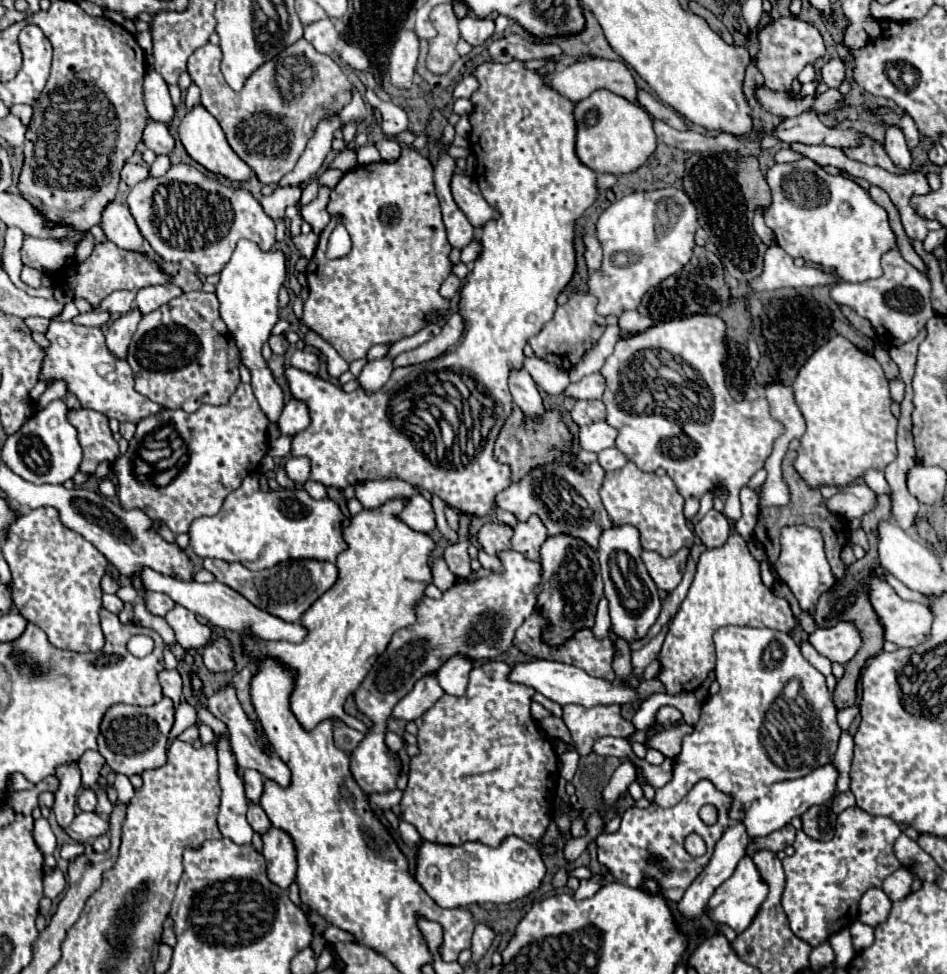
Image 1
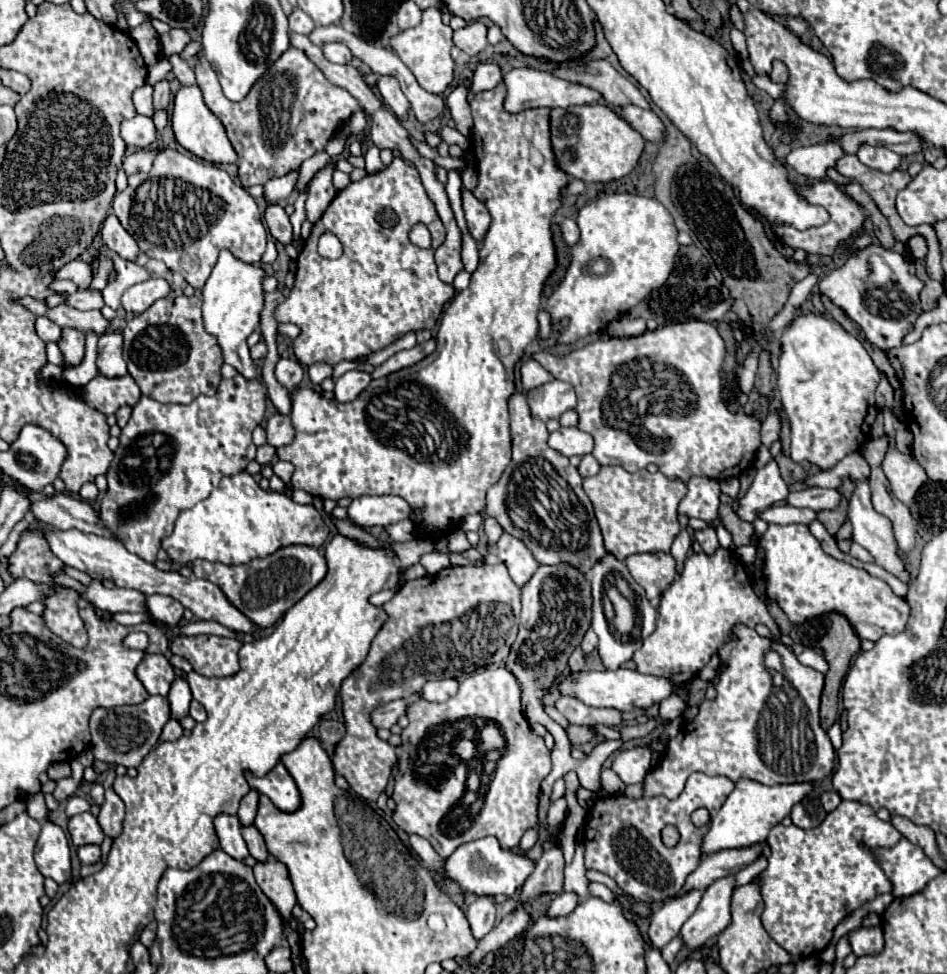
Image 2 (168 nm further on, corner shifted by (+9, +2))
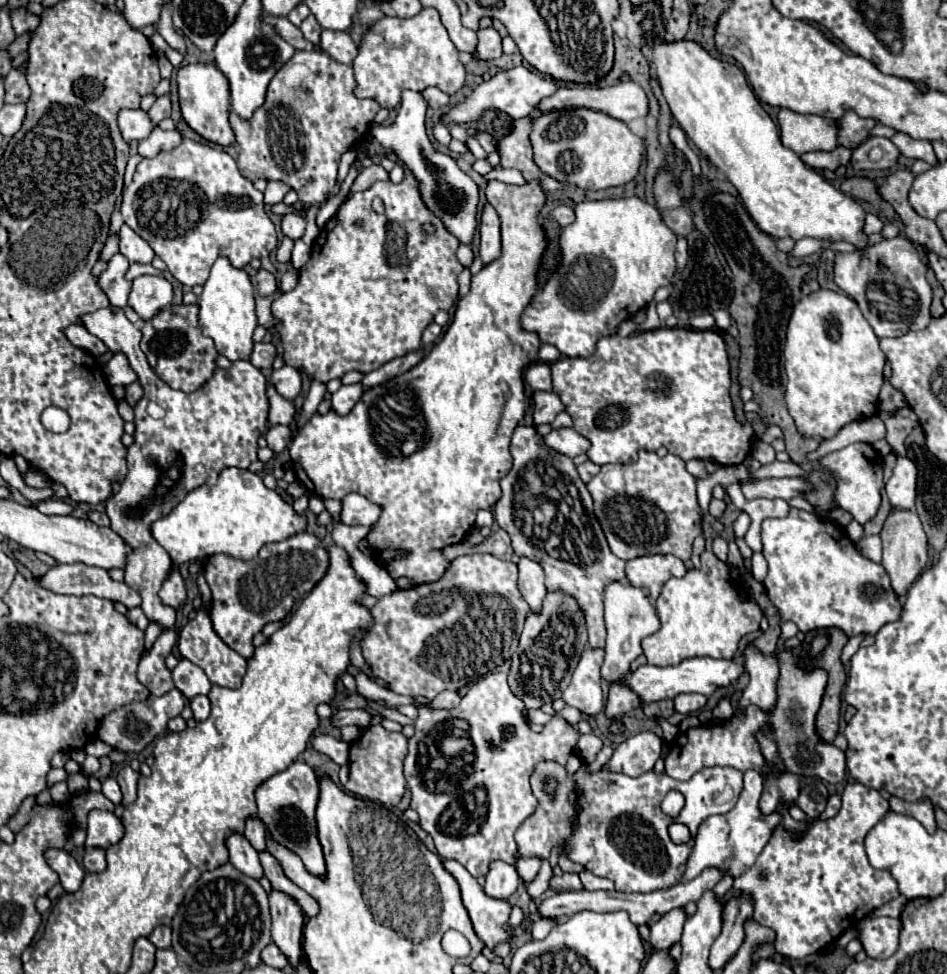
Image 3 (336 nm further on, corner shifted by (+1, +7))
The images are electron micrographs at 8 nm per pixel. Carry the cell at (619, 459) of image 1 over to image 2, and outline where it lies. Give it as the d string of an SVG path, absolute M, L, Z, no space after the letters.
M593 454L583 456L583 460L581 460L581 464L579 464L579 472L581 472L581 476L583 476L583 478L597 474L597 472L599 472L599 468L601 468L601 464L595 460L595 456L593 456Z

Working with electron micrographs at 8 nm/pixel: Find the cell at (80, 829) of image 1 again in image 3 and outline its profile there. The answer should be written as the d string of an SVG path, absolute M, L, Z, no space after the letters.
M91 811L87 823L87 841L85 847L109 849L111 845L119 843L125 835L121 819L111 811Z

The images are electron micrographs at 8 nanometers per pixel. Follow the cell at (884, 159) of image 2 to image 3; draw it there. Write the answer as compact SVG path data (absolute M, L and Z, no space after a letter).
M871 137L867 143L859 145L851 155L851 167L861 169L889 169L895 165L899 149L887 137Z

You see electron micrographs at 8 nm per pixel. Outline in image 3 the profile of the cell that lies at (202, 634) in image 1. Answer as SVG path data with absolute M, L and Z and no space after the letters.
M171 567L169 577L161 585L159 597L163 599L163 603L167 603L169 607L175 607L175 609L185 603L185 597L187 597L185 583L183 583L183 577L181 577L181 573L179 573L177 567Z

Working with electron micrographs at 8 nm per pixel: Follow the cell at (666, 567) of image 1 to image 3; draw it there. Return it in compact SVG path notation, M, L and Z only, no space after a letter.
M645 555L627 561L625 573L629 585L643 589L649 599L655 601L665 581L669 577L683 577L687 573L687 567L673 555Z

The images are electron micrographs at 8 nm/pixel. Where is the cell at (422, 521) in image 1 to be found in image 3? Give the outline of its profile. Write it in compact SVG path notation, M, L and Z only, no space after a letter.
M349 493L341 499L341 523L371 527L379 519L379 507L359 493Z

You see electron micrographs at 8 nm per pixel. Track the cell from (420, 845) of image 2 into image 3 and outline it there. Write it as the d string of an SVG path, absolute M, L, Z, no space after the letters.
M445 859L443 865L447 871L457 879L461 887L461 897L463 905L471 917L473 929L477 937L483 941L485 947L493 949L499 943L511 941L515 931L509 927L509 915L511 915L511 903L503 899L493 899L489 897L483 887L477 883L475 877L457 861Z

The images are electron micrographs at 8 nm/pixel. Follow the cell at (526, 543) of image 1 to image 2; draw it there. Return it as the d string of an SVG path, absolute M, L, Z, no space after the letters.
M503 532L503 536L499 538L497 552L517 586L523 586L539 566L527 544L509 532Z

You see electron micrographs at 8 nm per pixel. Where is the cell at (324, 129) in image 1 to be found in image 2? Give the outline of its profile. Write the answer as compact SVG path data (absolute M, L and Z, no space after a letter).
M289 170L289 172L287 172L285 176L281 176L281 178L271 178L271 180L265 184L265 200L267 200L267 202L285 200L285 198L295 190L297 178L299 178L299 170Z

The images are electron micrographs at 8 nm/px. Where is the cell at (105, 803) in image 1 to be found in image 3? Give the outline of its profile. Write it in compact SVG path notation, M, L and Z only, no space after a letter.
M107 777L107 779L103 781L103 795L105 795L107 799L111 799L115 805L121 803L123 795L121 795L121 789L119 789L119 785L117 785L117 781L115 781L113 777Z

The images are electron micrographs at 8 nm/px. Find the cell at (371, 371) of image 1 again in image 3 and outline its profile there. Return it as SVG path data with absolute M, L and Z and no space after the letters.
M357 383L357 385L343 385L337 393L331 395L331 409L337 415L347 415L353 409L353 405L359 401L361 395L363 395L361 383Z

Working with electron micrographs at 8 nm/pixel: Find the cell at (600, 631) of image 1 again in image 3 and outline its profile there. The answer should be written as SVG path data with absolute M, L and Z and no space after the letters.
M603 649L583 651L581 661L573 671L571 683L563 691L563 701L569 707L577 707L587 715L597 715L605 707L601 691L601 675L599 675L601 663L603 663Z

